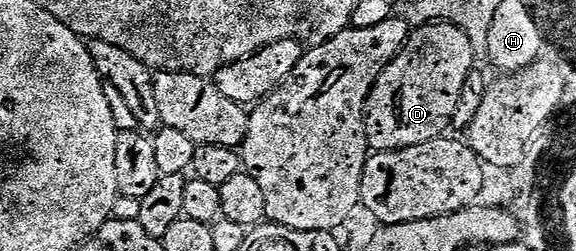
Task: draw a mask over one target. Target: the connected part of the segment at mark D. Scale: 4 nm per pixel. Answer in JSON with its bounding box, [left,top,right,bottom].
[367,20,477,151]

